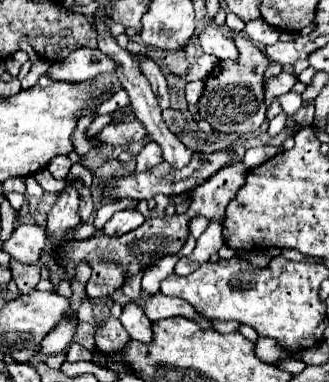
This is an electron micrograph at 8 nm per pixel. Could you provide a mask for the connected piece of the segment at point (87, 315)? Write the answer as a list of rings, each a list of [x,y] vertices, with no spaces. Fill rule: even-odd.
[[[88,297],[82,301],[82,306],[80,306],[78,310],[78,319],[87,319],[87,321],[92,324],[94,328],[100,328],[100,324],[94,320],[92,305]]]

